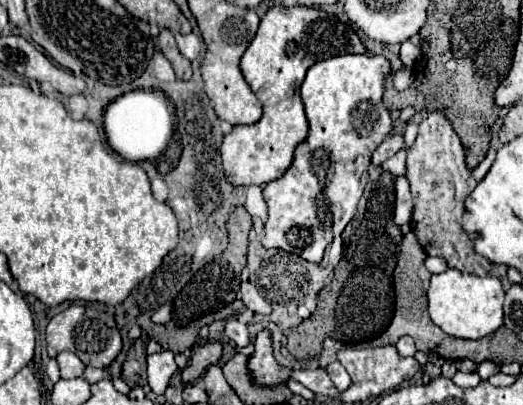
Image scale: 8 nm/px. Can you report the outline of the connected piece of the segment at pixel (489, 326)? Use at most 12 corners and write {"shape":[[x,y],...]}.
{"shape":[[431,276],[429,316],[477,340],[503,326],[499,278]]}

